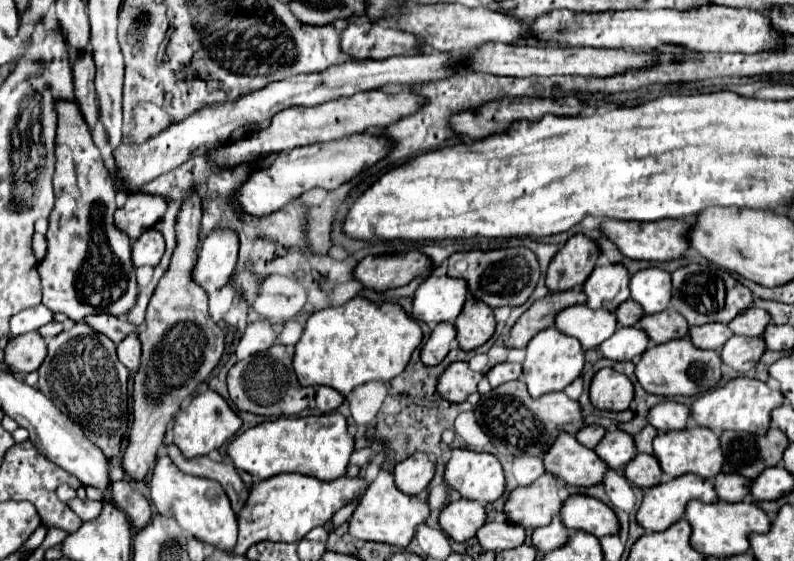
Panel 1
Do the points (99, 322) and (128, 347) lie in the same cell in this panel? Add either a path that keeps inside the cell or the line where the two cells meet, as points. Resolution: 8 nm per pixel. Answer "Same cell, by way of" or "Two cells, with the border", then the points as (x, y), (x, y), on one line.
Two cells, with the border (116, 345), (119, 342), (121, 342), (121, 340), (124, 340), (127, 334), (137, 331)

